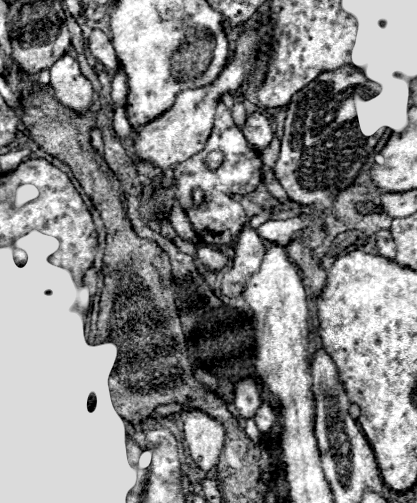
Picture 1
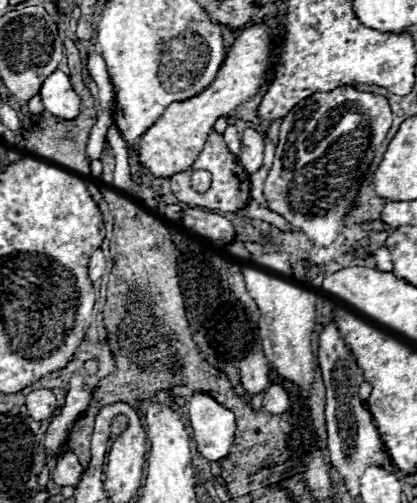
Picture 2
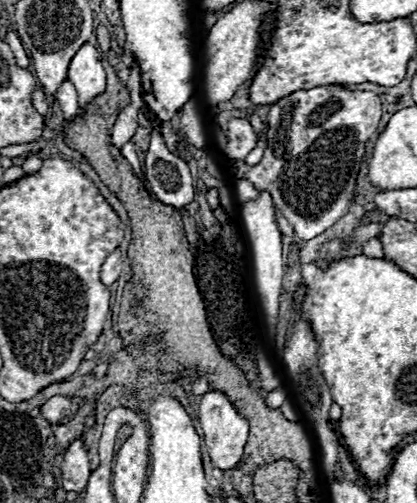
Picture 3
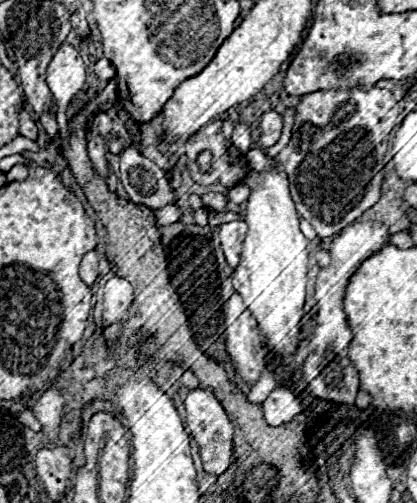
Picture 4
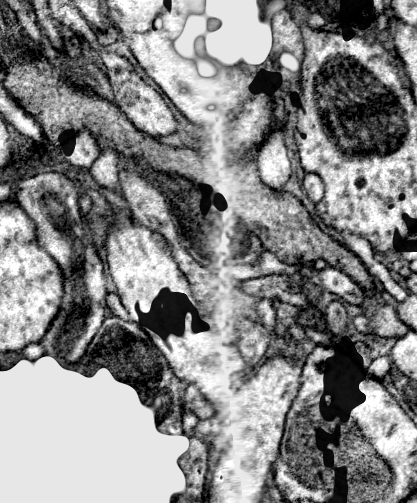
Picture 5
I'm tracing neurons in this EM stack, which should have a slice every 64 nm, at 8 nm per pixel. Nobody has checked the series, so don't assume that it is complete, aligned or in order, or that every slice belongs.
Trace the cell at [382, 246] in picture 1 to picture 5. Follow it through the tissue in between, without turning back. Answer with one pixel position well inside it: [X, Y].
[32, 352]

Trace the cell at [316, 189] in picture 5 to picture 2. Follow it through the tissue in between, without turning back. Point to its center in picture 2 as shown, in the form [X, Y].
[97, 267]

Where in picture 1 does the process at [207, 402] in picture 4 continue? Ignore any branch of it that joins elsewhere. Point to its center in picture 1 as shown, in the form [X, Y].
[204, 438]

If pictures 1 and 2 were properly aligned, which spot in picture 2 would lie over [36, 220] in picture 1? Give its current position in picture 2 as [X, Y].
[41, 209]

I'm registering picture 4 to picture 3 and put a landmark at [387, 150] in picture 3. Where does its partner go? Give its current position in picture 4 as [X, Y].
[404, 146]

